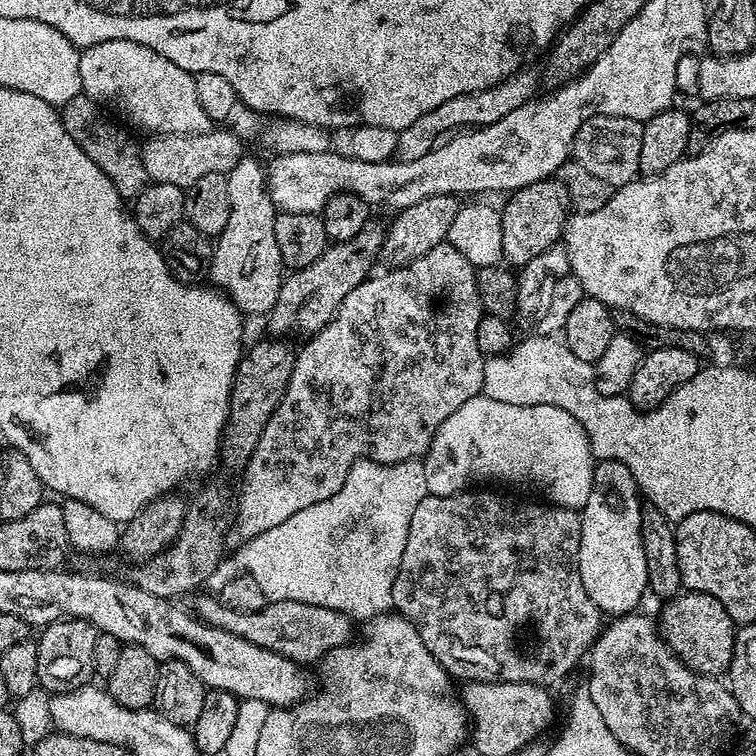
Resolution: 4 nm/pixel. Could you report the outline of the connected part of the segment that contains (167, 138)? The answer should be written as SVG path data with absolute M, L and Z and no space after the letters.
M209 130L193 136L183 136L182 134L149 135L147 137L148 141L145 144L143 142L140 148L142 165L146 168L149 181L153 184L170 182L170 186L178 186L187 190L190 186L194 186L194 182L198 182L198 178L202 178L206 174L228 173L240 160L240 157L245 155L246 148L244 148L245 141L235 131L227 131L215 132L215 130Z

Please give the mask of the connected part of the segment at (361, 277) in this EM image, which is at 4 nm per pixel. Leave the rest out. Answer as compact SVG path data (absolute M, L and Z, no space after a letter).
M369 218L366 226L354 234L354 238L341 244L329 243L318 262L310 262L310 266L289 271L280 284L275 306L267 313L268 332L276 338L287 337L287 332L292 331L315 334L329 324L338 306L342 306L346 294L368 279L373 271L372 263L377 263L385 231L385 221Z

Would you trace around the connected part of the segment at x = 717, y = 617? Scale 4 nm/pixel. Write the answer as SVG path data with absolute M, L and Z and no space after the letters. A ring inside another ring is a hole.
M681 591L671 597L658 616L658 631L666 646L678 657L691 672L703 676L723 677L732 665L737 625L733 624L730 614L710 594Z

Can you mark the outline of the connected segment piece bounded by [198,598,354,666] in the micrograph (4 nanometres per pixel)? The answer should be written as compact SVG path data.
M212 598L201 602L198 616L205 624L238 634L238 638L246 638L246 642L254 642L254 646L274 650L274 654L282 654L301 666L315 665L327 652L349 643L354 636L353 617L310 602L273 600L256 612L243 612L226 606L219 598Z

